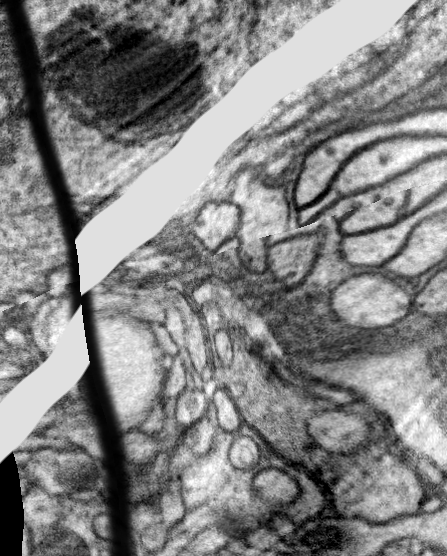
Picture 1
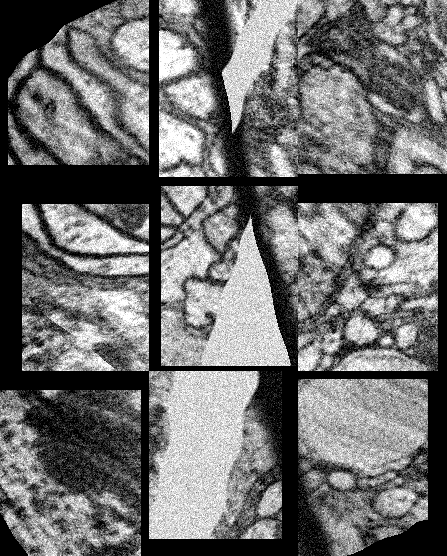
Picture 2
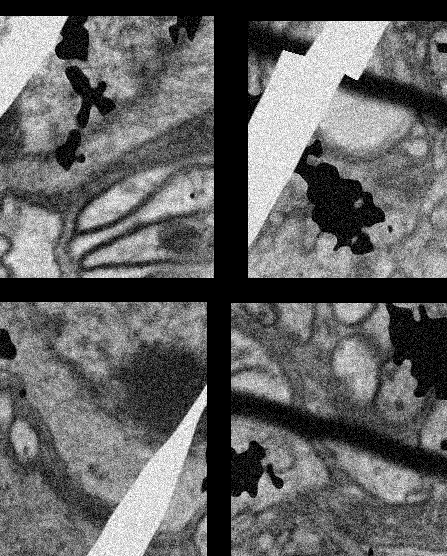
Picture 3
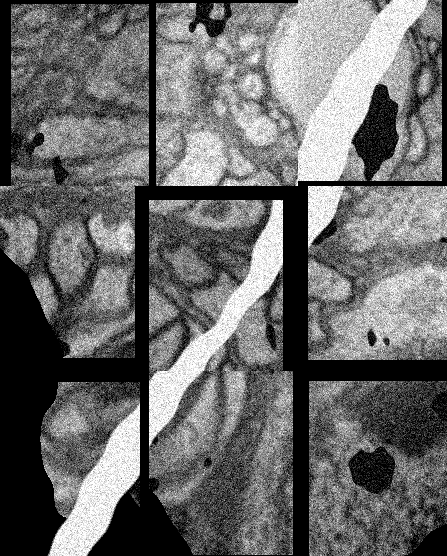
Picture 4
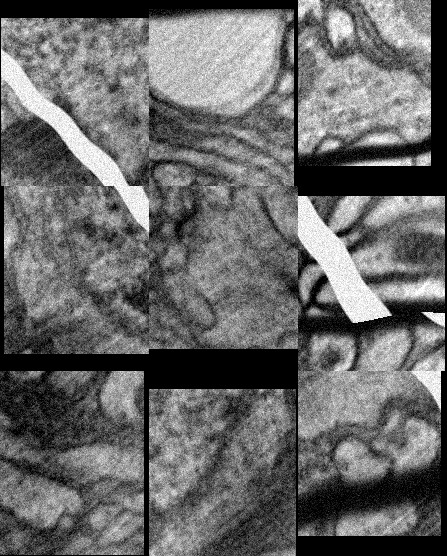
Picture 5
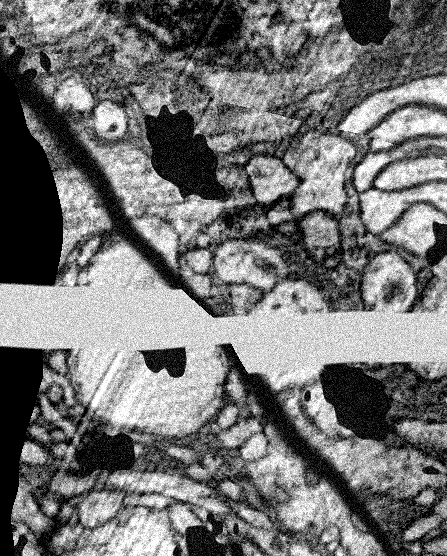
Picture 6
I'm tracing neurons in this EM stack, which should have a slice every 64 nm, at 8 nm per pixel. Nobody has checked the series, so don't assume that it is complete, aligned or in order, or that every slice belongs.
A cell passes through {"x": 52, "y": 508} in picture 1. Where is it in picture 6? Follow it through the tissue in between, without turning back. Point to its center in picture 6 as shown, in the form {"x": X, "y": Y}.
{"x": 130, "y": 552}

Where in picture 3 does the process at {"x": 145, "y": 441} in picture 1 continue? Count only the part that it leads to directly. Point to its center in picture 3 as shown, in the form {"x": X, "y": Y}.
{"x": 416, "y": 147}

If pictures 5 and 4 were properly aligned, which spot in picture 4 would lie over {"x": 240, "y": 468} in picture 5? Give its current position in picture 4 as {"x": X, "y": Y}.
{"x": 267, "y": 521}

